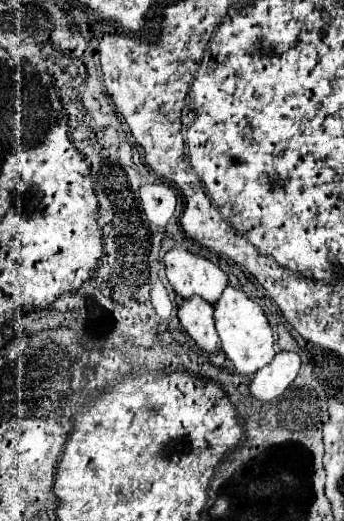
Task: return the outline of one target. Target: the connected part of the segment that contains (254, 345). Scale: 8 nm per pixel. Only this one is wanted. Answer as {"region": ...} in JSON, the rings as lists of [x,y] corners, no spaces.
{"region":[[[227,287],[225,293],[221,295],[221,301],[217,301],[217,305],[213,305],[213,309],[215,309],[213,311],[215,327],[217,327],[217,333],[221,339],[221,349],[233,361],[235,369],[241,375],[253,375],[263,365],[269,365],[269,361],[273,361],[273,357],[275,357],[273,333],[267,323],[267,317],[263,315],[263,311],[257,303],[247,299],[247,295],[243,291]]]}

